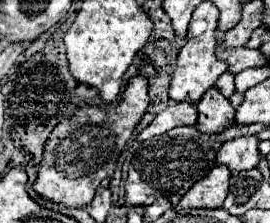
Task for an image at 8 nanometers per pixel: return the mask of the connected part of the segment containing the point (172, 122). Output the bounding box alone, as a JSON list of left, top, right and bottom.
[137,101,199,141]

